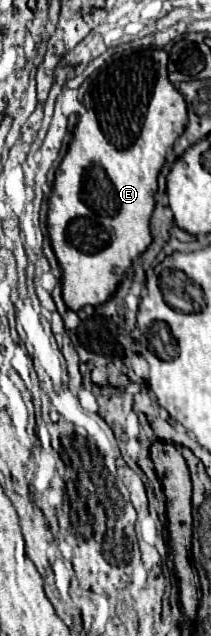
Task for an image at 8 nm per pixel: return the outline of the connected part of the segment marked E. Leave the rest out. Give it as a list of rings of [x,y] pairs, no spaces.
[[[140,48],[114,54],[88,80],[84,114],[80,116],[68,154],[56,170],[54,188],[48,200],[48,234],[62,268],[62,298],[68,308],[98,306],[110,300],[126,276],[128,266],[150,246],[150,216],[154,212],[158,174],[166,154],[188,124],[188,110],[182,94],[168,80],[168,52]]]

